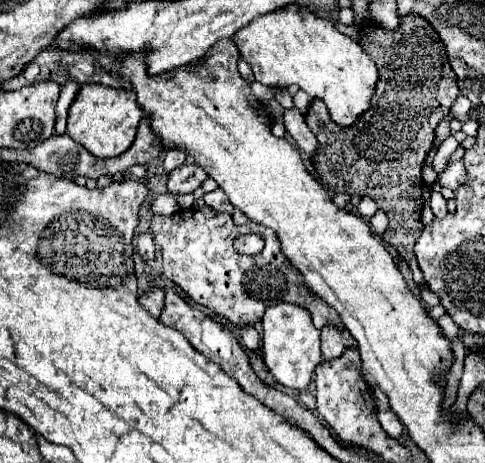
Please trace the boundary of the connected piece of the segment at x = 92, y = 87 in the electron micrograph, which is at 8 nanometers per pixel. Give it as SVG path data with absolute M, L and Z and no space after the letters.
M82 84L68 110L68 136L80 142L96 158L114 158L130 148L134 142L142 110L136 104L132 90L110 88L102 84Z

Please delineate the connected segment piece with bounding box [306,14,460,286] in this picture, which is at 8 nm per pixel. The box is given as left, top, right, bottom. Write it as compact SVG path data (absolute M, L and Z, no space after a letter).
M418 14L402 16L400 26L396 30L388 30L384 26L378 26L376 22L366 22L360 28L360 44L366 48L366 54L376 62L378 72L380 72L380 80L376 84L370 108L352 126L338 126L330 118L326 104L318 98L312 100L312 104L306 112L306 124L310 126L310 130L314 132L316 140L318 140L318 148L314 152L312 164L330 194L346 192L350 196L370 196L378 204L378 208L388 214L390 226L382 238L404 256L404 260L408 262L408 266L414 274L414 282L418 286L424 286L426 282L422 278L422 270L420 270L414 250L412 250L416 244L416 238L424 230L424 224L420 222L420 212L422 212L422 204L424 204L420 170L424 166L424 158L432 150L434 130L436 130L438 122L444 116L448 116L452 102L460 94L458 78L448 62L448 52L446 52L444 44L440 42L440 36L436 34L434 26Z

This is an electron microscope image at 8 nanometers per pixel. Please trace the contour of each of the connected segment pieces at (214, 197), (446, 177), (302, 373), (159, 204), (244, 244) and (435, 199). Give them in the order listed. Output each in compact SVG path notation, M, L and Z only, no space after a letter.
M216 188L214 192L208 192L204 194L204 202L214 208L216 212L226 212L226 214L234 214L234 206L230 204L226 192L222 188Z
M450 162L438 182L440 182L440 186L446 186L446 188L450 188L450 190L456 190L458 186L464 184L464 180L466 180L464 164L462 164L462 162Z
M280 302L276 306L270 306L264 312L262 318L262 348L264 348L264 362L268 370L274 374L276 382L294 388L294 390L304 390L310 380L314 368L320 364L322 354L320 354L320 330L312 324L312 316L306 308L290 304L290 302Z
M170 192L158 196L158 198L152 202L152 212L154 212L154 214L166 214L166 216L170 216L170 214L176 214L176 212L180 212L180 210L182 210L182 208L178 206L176 194L170 194Z
M246 234L236 240L236 250L240 254L256 254L262 250L262 246L264 246L264 242L256 234Z
M432 192L432 196L430 196L430 208L432 208L432 212L434 212L436 218L444 218L448 214L446 204L448 202L444 200L444 196L440 192Z

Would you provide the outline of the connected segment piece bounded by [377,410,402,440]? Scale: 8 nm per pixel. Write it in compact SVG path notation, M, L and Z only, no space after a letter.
M391 410L386 412L377 412L378 420L380 420L380 424L382 424L382 428L392 436L392 438L396 438L396 440L400 440L402 438L402 430L400 430L400 420L392 414Z

